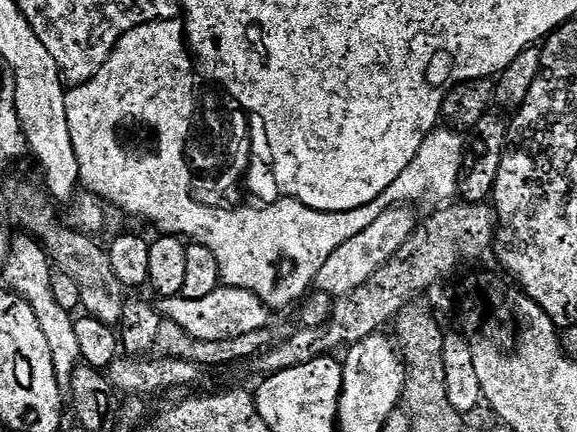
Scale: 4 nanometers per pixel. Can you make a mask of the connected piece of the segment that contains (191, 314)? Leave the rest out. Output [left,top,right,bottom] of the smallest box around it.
[161,285,273,342]

